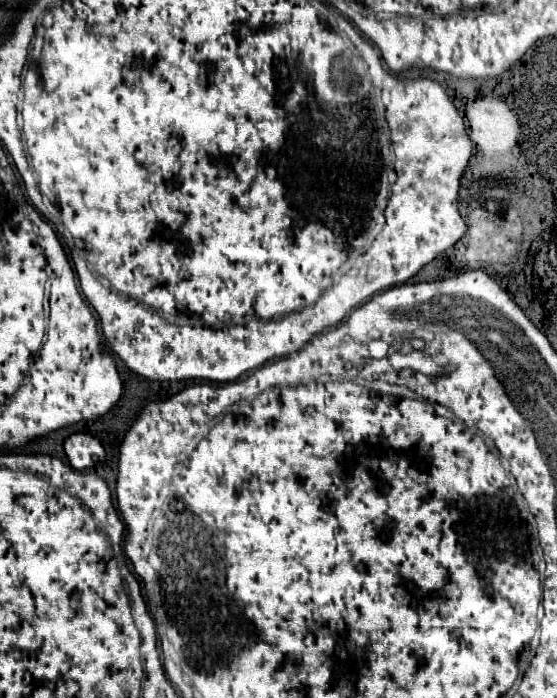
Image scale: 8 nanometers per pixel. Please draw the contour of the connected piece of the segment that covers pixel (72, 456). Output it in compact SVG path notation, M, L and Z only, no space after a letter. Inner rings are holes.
M71 434L65 440L65 454L75 470L87 470L105 460L103 444L91 434Z

